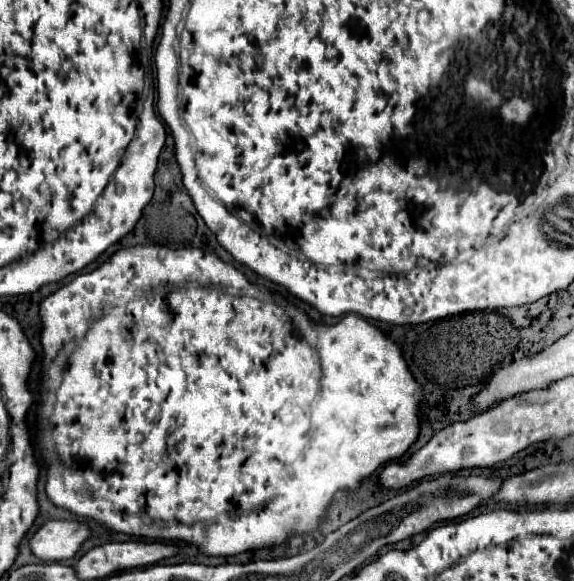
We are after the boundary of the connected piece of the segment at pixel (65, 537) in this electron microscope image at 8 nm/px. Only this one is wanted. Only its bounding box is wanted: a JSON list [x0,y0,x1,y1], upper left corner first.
[30,520,92,562]

